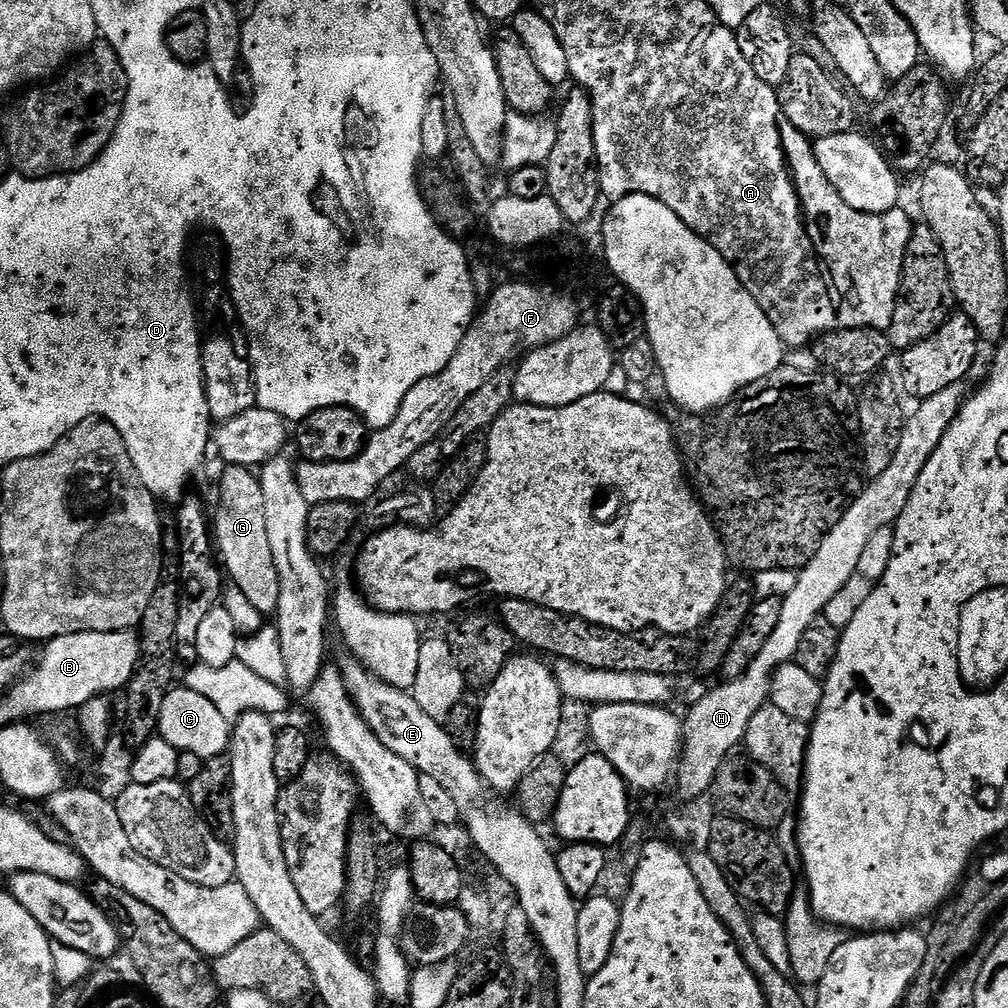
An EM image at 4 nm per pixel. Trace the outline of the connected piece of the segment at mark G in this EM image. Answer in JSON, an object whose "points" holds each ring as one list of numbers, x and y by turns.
{"points":[[229,464,223,469,225,472,220,476,220,509,217,510,216,516,214,512,214,544,218,549,218,560,222,565,223,571,226,573,227,579,230,581,231,587,237,592,241,592,246,598,246,602,250,602,252,612,271,617,275,613,278,606,278,570,274,566,274,554,270,554,270,537,266,534,266,506,262,503,262,486,260,485,260,477,253,469,243,468,241,464]]}

